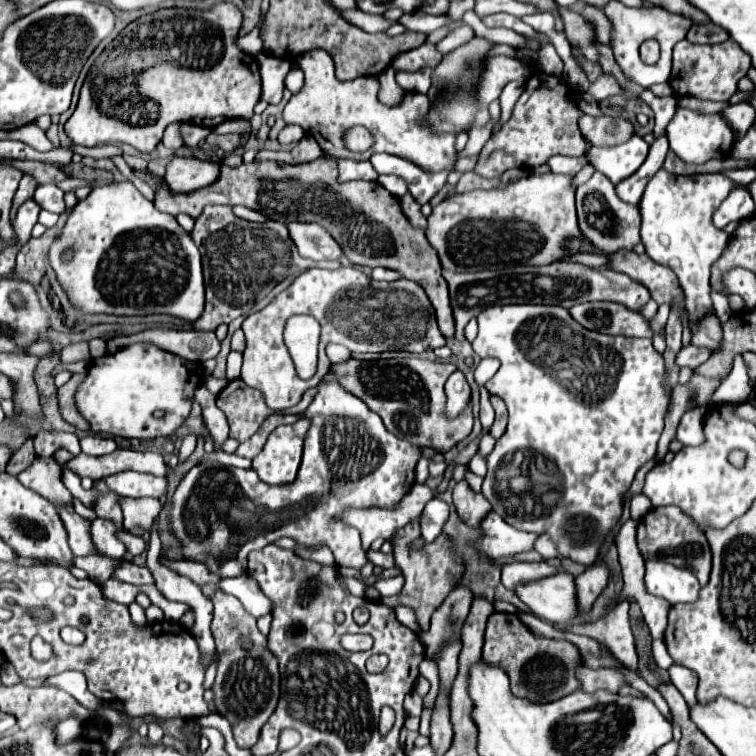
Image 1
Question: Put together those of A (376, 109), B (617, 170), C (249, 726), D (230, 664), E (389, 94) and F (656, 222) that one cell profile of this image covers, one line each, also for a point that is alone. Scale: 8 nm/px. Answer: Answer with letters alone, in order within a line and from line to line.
A
B
C D
E
F

